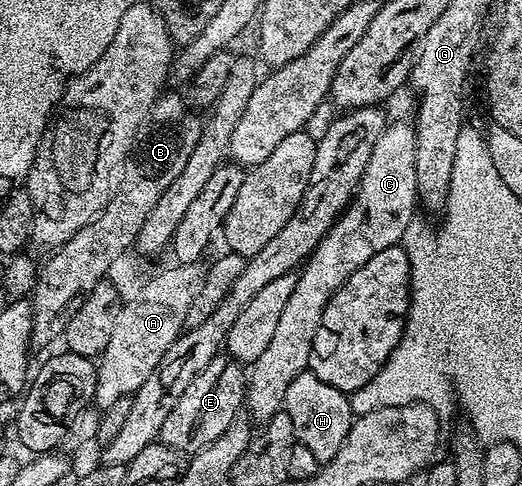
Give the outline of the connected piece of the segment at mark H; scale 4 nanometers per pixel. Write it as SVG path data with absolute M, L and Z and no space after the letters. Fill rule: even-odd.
M310 371L302 372L294 383L286 389L282 411L290 415L290 423L294 423L294 435L297 442L310 447L314 459L326 463L338 455L338 449L346 439L354 420L352 403L349 394L338 391L338 387L330 387L330 383L322 383L318 375Z

